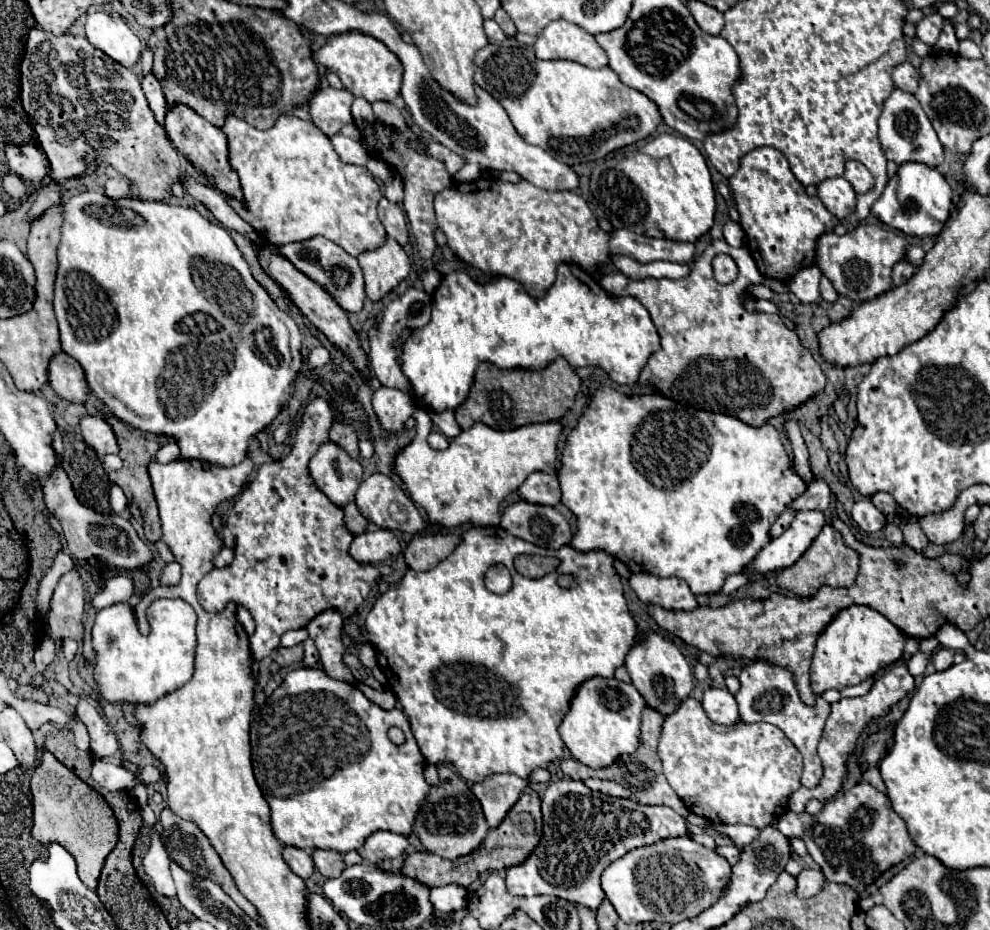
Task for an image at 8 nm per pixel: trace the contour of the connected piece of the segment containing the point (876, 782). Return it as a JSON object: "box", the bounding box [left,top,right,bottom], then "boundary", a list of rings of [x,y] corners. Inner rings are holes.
{"box":[863,769,887,793],"boundary":[[[867,769],[863,773],[863,781],[867,781],[869,785],[873,785],[881,793],[887,793],[887,787],[885,787],[885,783],[883,783],[883,779],[881,779],[881,775],[879,775],[877,769]]]}

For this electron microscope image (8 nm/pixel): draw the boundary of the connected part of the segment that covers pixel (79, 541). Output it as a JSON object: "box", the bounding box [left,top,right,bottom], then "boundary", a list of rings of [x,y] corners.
{"box":[43,463,151,569],"boundary":[[[57,463],[51,471],[51,475],[43,481],[43,493],[45,493],[45,505],[47,505],[49,513],[55,519],[59,519],[59,523],[63,527],[67,549],[73,559],[88,561],[91,557],[101,557],[107,563],[123,567],[123,569],[145,567],[151,561],[151,551],[137,537],[133,525],[127,519],[123,519],[119,515],[103,515],[103,513],[97,513],[91,507],[85,507],[79,503],[61,463]]]}

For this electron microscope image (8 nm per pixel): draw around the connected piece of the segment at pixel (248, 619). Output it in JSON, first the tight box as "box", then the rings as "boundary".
{"box":[237,607,253,635],"boundary":[[[239,607],[239,609],[237,609],[237,621],[245,627],[245,631],[247,631],[249,635],[253,633],[253,617],[251,617],[251,613],[249,613],[247,607]]]}

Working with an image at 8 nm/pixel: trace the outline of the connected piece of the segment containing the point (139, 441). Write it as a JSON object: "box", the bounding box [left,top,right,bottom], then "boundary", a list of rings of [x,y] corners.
{"box":[107,417,161,543],"boundary":[[[109,417],[107,419],[109,423],[113,423],[113,431],[117,433],[117,441],[119,441],[119,457],[123,459],[123,467],[119,471],[111,471],[109,473],[109,479],[119,485],[123,489],[123,493],[141,509],[143,513],[143,529],[145,529],[145,539],[155,543],[159,537],[161,537],[161,521],[159,521],[159,513],[157,513],[157,503],[155,503],[155,495],[153,495],[153,485],[151,485],[151,479],[149,479],[149,473],[147,473],[147,465],[151,459],[155,459],[157,451],[159,451],[159,443],[155,439],[147,439],[143,435],[135,435],[131,431],[129,425],[117,421],[115,417]]]}

